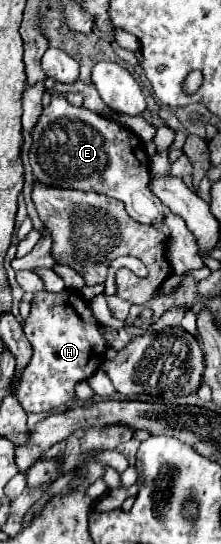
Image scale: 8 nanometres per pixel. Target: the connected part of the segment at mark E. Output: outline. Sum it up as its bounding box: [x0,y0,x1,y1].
[31,94,203,274]

